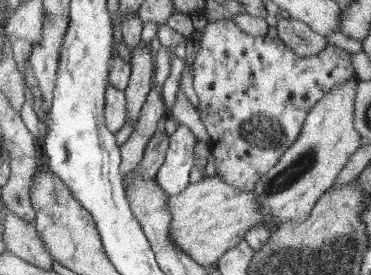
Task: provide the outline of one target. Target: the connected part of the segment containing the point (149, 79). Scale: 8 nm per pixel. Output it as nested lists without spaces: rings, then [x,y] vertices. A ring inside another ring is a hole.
[[[144,44],[134,47],[130,63],[131,78],[124,91],[127,100],[127,120],[132,120],[136,126],[137,118],[153,86],[153,60],[149,47]]]

